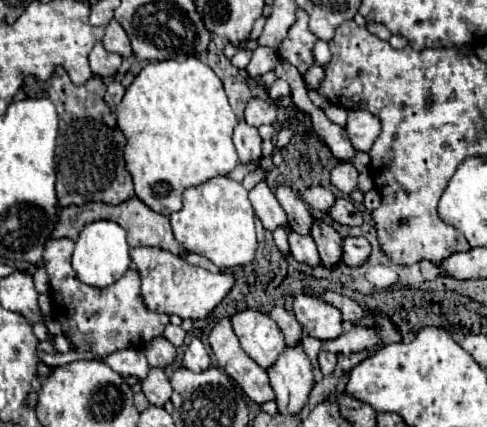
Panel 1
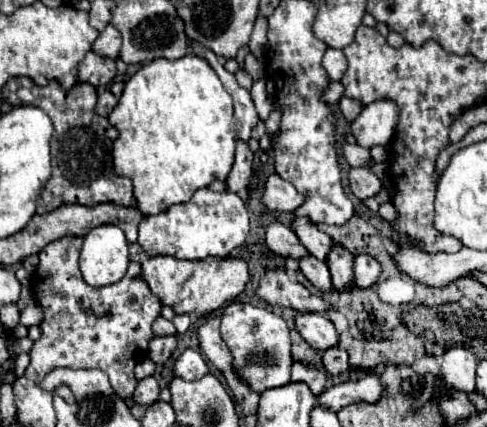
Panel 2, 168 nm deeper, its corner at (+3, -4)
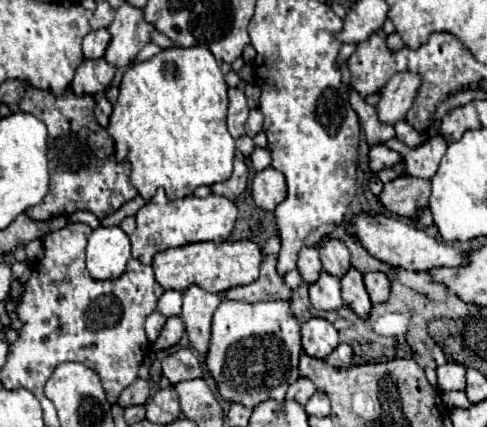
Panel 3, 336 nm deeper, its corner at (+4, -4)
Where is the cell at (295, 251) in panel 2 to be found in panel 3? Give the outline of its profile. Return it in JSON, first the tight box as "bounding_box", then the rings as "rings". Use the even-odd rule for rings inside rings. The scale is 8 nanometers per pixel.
{"bounding_box":[298,248,322,284],"rings":[[[306,248],[302,250],[300,258],[298,258],[298,272],[302,274],[302,280],[304,284],[314,284],[320,274],[322,274],[322,264],[320,264],[320,258],[318,258],[318,250],[316,248]]]}

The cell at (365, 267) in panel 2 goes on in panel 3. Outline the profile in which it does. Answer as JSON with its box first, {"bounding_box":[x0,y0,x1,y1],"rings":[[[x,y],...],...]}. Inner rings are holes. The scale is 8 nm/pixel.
{"bounding_box":[364,272,390,304],"rings":[[[368,272],[368,274],[364,274],[364,284],[366,284],[366,290],[370,294],[372,304],[388,300],[390,282],[388,282],[386,274],[382,274],[382,272]]]}

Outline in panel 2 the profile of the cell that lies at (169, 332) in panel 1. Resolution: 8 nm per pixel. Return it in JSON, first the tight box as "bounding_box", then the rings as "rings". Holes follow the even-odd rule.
{"bounding_box":[153,316,177,336],"rings":[[[159,316],[159,318],[155,320],[155,324],[153,324],[153,332],[155,332],[157,336],[175,336],[175,334],[177,334],[175,326],[173,326],[169,320],[165,320],[163,316]]]}

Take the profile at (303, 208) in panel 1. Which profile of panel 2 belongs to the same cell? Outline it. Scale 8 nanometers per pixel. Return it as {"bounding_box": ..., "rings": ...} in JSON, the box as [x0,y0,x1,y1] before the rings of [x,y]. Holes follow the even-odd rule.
{"bounding_box":[291,216,335,260],"rings":[[[295,216],[293,222],[291,222],[291,230],[297,234],[297,238],[301,240],[301,244],[309,250],[309,254],[313,254],[319,260],[325,260],[327,258],[327,250],[335,244],[331,236],[327,236],[325,232],[321,232],[305,216]]]}

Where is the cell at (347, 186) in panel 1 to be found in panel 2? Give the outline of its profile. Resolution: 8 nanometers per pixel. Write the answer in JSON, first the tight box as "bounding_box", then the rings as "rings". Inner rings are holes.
{"bounding_box":[347,168,383,200],"rings":[[[351,168],[347,178],[353,196],[357,196],[359,200],[375,196],[383,188],[383,182],[369,168]]]}

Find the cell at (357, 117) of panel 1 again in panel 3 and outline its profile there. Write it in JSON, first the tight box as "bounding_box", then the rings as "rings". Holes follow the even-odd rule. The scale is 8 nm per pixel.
{"bounding_box":[376,72,422,124],"rings":[[[398,72],[394,74],[388,84],[382,88],[380,102],[376,106],[378,118],[386,124],[394,124],[404,120],[406,112],[410,110],[418,90],[422,84],[422,76],[414,72]]]}

